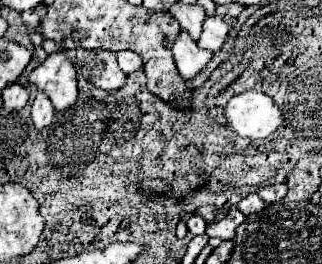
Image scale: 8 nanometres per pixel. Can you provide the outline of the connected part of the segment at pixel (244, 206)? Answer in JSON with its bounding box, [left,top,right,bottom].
[237,194,265,216]

